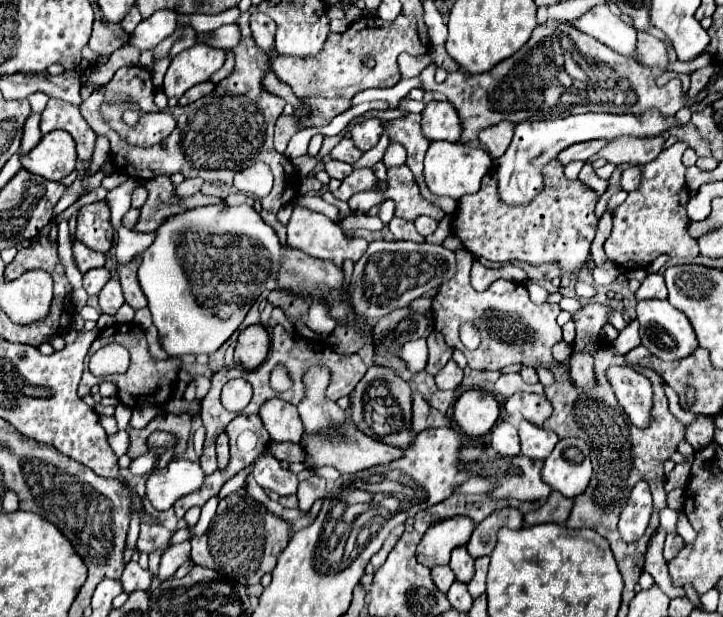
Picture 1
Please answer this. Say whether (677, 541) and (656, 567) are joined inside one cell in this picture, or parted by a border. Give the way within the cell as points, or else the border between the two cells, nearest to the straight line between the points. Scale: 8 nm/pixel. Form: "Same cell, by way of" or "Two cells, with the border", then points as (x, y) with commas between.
Two cells, with the border (668, 534), (663, 546), (663, 558), (665, 558), (665, 560), (668, 563)

